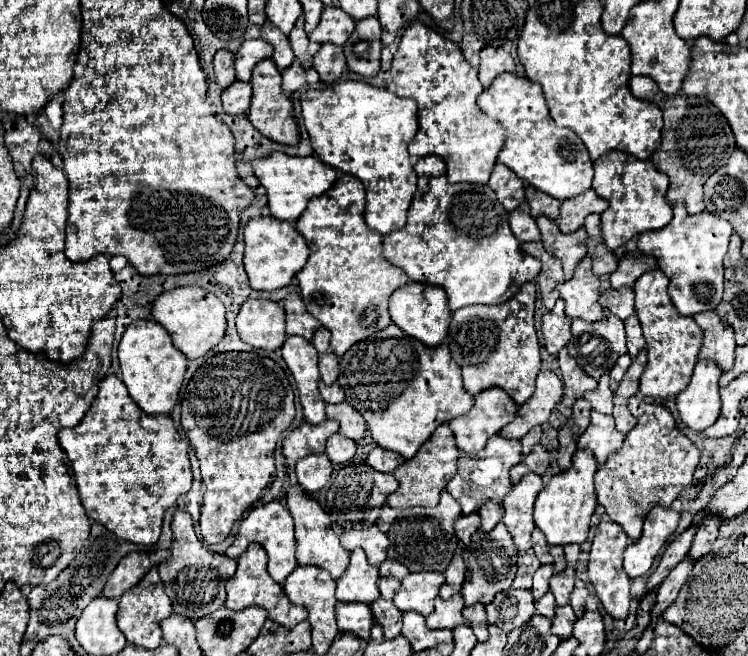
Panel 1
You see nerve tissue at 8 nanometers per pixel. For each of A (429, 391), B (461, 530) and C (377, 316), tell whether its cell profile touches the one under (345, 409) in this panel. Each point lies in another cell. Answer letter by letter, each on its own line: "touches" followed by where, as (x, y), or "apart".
A: touches (359, 413)
B: apart
C: apart

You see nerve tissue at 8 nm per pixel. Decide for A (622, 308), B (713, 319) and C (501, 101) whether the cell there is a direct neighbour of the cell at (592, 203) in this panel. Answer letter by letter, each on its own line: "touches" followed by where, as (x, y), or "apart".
A: apart
B: apart
C: touches (576, 195)

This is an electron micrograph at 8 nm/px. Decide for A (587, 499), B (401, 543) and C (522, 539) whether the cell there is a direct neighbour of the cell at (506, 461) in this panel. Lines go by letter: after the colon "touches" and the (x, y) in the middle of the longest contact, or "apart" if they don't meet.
A: apart
B: touches (455, 499)
C: touches (507, 493)

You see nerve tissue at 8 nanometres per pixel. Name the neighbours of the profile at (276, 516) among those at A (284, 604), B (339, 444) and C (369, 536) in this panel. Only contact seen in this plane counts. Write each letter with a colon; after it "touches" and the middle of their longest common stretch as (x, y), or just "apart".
A: touches (267, 562)
B: apart
C: apart

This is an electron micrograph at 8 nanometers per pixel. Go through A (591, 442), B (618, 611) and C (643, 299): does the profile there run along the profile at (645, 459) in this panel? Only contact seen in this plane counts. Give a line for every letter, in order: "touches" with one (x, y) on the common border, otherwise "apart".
A: touches (613, 452)
B: touches (619, 525)
C: touches (645, 397)

